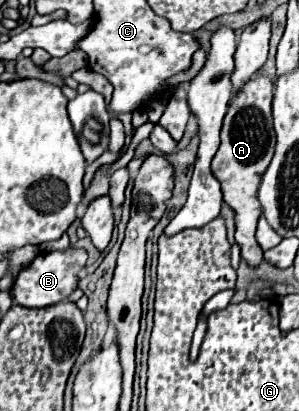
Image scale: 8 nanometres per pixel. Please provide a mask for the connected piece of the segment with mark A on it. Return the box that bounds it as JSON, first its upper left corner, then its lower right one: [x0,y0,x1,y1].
[213,76,275,266]

